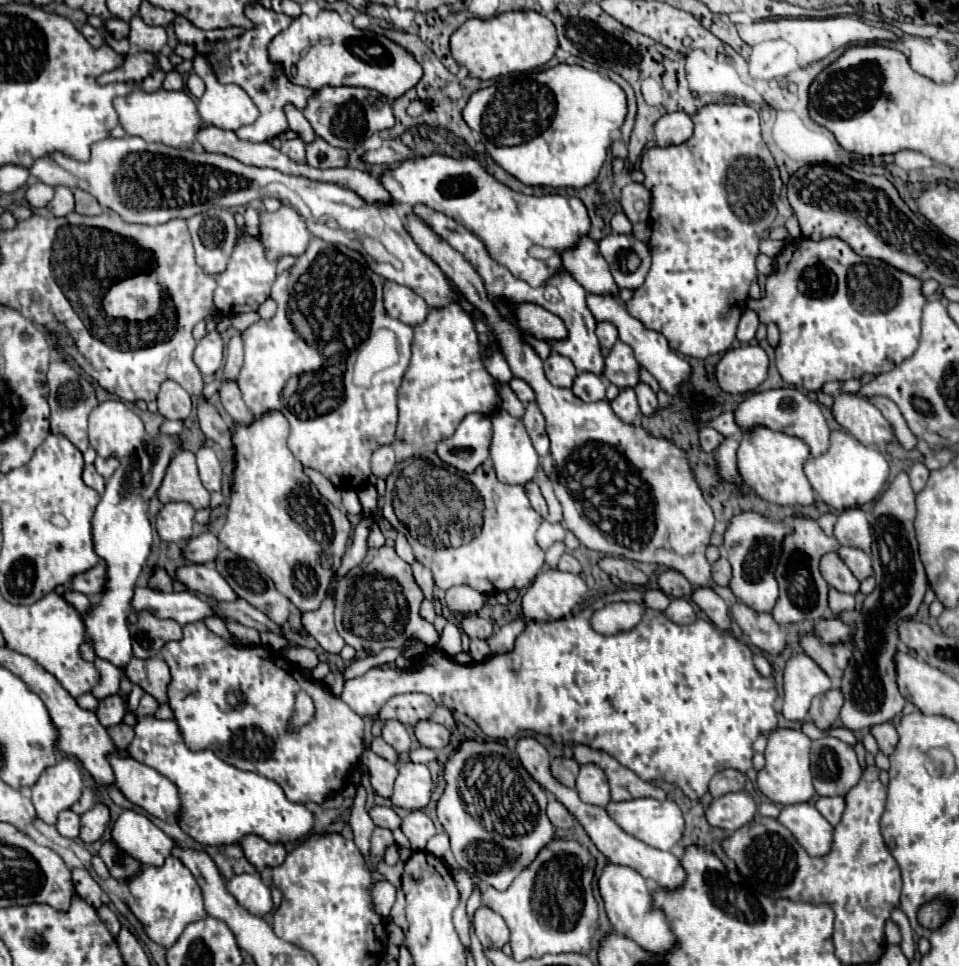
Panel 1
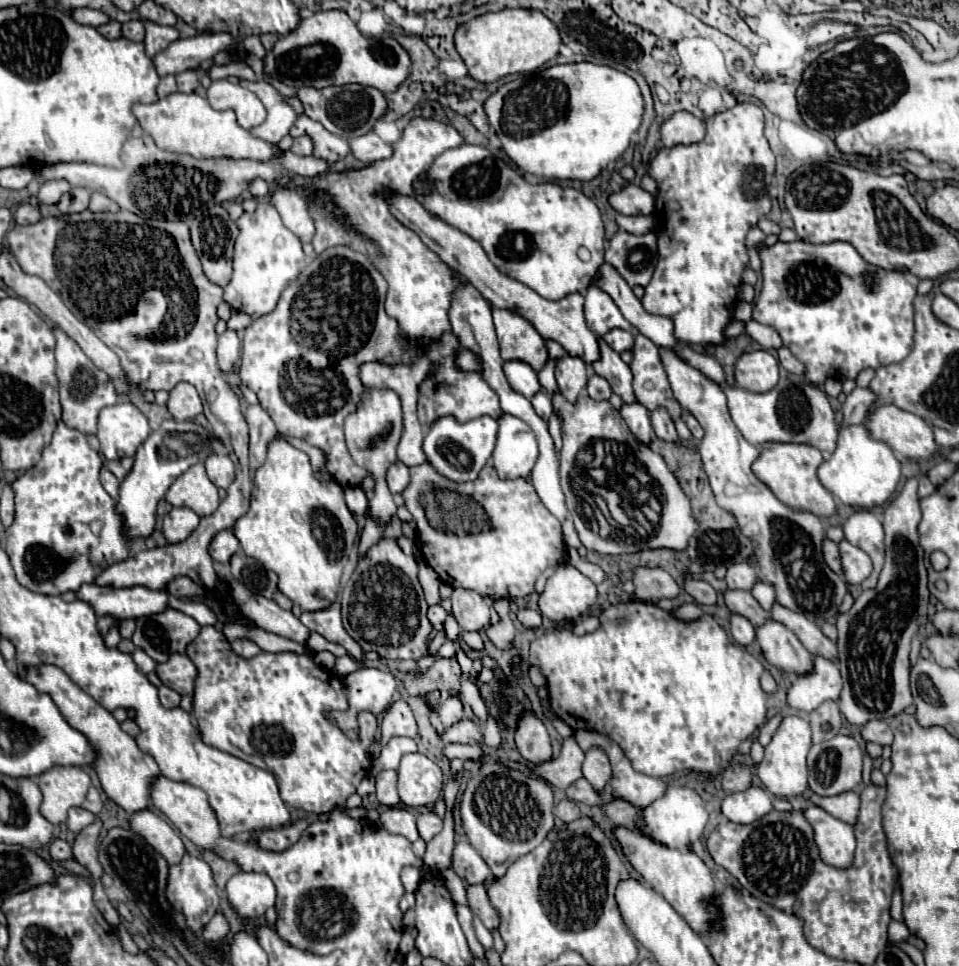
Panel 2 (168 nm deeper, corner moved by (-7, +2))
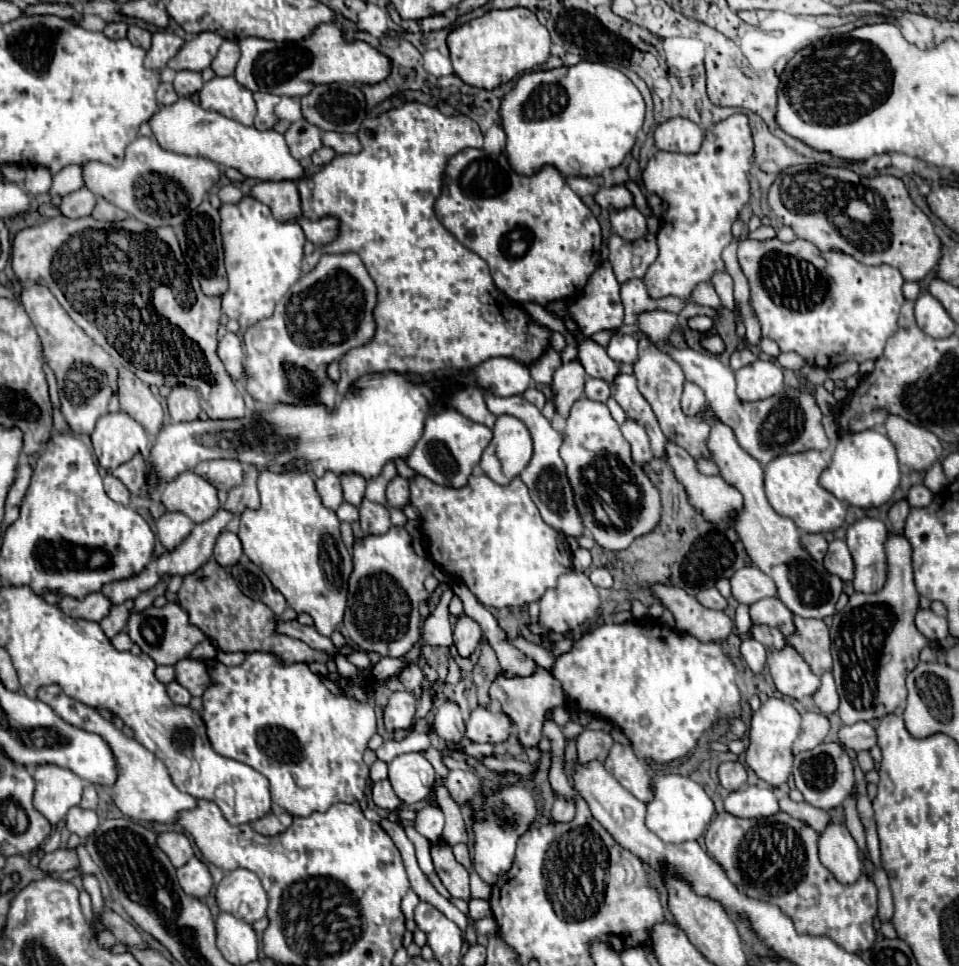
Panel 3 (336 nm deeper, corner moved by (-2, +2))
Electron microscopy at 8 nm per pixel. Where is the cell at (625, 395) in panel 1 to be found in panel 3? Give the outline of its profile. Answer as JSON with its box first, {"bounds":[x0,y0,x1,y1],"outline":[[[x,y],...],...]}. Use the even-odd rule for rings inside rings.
{"bounds":[620,419,652,465],"outline":[[[626,419],[622,425],[620,425],[620,431],[624,435],[624,439],[630,443],[632,447],[632,459],[638,463],[638,465],[644,465],[652,459],[652,449],[650,449],[650,441],[648,441],[648,435],[644,431],[642,425],[638,425],[636,421],[632,419]]]}

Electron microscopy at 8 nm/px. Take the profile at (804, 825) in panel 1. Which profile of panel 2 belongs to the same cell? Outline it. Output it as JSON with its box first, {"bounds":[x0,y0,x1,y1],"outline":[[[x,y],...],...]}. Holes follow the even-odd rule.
{"bounds":[805,805,855,869],"outline":[[[811,805],[805,817],[815,829],[815,841],[819,845],[821,859],[839,869],[847,869],[855,857],[855,833],[853,827],[835,819],[825,809]]]}

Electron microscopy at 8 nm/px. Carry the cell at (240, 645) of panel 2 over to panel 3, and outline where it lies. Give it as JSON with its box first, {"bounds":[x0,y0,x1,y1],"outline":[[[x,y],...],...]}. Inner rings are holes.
{"bounds":[216,651,244,665],"outline":[[[218,651],[216,653],[216,659],[220,661],[220,663],[224,663],[224,665],[240,665],[242,661],[244,661],[244,653],[242,651],[238,651],[238,653],[224,653],[224,651]]]}

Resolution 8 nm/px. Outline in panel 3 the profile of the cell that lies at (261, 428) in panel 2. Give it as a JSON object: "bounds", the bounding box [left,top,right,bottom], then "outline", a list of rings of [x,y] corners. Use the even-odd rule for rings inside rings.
{"bounds":[224,465,260,515],"outline":[[[244,465],[244,481],[242,481],[242,485],[234,487],[228,493],[228,501],[224,503],[224,507],[228,511],[240,515],[244,509],[254,509],[254,507],[260,505],[258,491],[256,491],[256,475],[258,475],[256,465]]]}

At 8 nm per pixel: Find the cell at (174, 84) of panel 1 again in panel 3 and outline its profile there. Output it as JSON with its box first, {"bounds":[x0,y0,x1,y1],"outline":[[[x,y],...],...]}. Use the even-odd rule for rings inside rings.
{"bounds":[174,71,202,97],"outline":[[[178,71],[174,79],[174,89],[180,97],[188,97],[202,89],[202,77],[196,71]]]}

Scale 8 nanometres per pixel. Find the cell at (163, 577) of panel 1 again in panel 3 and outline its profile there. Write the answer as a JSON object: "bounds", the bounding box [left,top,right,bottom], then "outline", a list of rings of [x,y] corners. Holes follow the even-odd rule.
{"bounds":[178,561,332,663],"outline":[[[214,561],[202,565],[194,575],[186,575],[182,587],[178,591],[180,605],[190,613],[190,623],[200,627],[206,637],[222,651],[270,651],[278,655],[284,663],[326,663],[332,659],[326,651],[310,649],[306,643],[290,639],[286,635],[276,633],[276,615],[264,605],[250,597],[246,597],[236,581],[232,579],[230,571],[224,569]]]}

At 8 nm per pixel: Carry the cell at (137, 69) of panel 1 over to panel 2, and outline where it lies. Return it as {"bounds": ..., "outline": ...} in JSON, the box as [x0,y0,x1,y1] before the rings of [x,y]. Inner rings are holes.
{"bounds":[155,33,233,75],"outline":[[[199,33],[197,37],[179,39],[171,43],[163,53],[155,55],[157,73],[163,75],[177,75],[187,69],[199,69],[199,65],[207,59],[213,59],[219,51],[233,43],[233,37],[227,33]]]}

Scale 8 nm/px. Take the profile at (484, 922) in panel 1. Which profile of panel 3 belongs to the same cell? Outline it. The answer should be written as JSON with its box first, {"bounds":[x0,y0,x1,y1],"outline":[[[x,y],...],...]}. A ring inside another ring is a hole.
{"bounds":[430,843,472,901],"outline":[[[434,843],[430,853],[432,853],[434,869],[436,869],[438,877],[442,879],[444,887],[450,891],[450,895],[456,899],[470,901],[472,895],[470,895],[468,871],[454,859],[452,847],[448,843]]]}

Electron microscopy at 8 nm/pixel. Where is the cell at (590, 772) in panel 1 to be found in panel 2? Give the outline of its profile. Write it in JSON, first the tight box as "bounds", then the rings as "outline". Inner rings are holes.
{"bounds":[583,747,611,791],"outline":[[[589,747],[583,761],[583,777],[593,785],[595,791],[603,791],[611,779],[611,765],[607,753],[601,747]]]}

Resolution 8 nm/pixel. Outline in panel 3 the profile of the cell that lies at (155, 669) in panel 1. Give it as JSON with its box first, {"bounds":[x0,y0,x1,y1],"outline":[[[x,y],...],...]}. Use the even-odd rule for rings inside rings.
{"bounds":[174,657,210,697],"outline":[[[184,657],[174,663],[174,671],[176,671],[176,681],[182,687],[186,687],[190,691],[190,695],[200,697],[206,691],[206,687],[210,685],[210,677],[208,677],[206,665],[202,661]]]}

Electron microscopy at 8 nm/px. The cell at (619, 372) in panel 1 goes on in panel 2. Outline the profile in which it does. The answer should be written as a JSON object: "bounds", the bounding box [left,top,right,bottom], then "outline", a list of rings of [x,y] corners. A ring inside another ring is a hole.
{"bounds":[633,335,683,421],"outline":[[[637,335],[633,347],[633,389],[635,397],[647,411],[655,411],[655,407],[665,407],[673,421],[683,417],[683,407],[675,399],[669,379],[659,355],[659,347],[643,335]]]}

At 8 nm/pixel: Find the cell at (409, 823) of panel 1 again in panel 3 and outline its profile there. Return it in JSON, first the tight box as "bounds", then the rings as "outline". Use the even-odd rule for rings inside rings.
{"bounds":[414,805,444,841],"outline":[[[426,805],[424,809],[420,809],[416,819],[414,819],[414,827],[420,835],[424,835],[430,841],[438,839],[442,835],[442,829],[444,829],[444,815],[442,815],[440,807]]]}

